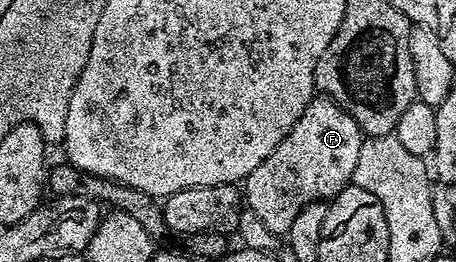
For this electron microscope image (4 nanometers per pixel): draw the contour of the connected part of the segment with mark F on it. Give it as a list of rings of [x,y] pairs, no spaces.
[[[325,98],[311,100],[280,146],[246,176],[245,207],[256,214],[274,236],[285,237],[300,210],[309,204],[333,200],[353,181],[363,139],[362,128],[340,105]]]

